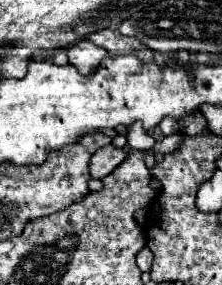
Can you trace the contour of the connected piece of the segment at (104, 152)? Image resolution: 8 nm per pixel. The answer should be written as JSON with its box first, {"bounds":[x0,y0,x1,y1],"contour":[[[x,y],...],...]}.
{"bounds":[89,145,127,179],"contour":[[[113,145],[99,149],[97,153],[93,153],[93,159],[89,163],[91,177],[95,177],[95,179],[107,177],[125,157],[127,157],[127,149],[115,149]]]}

